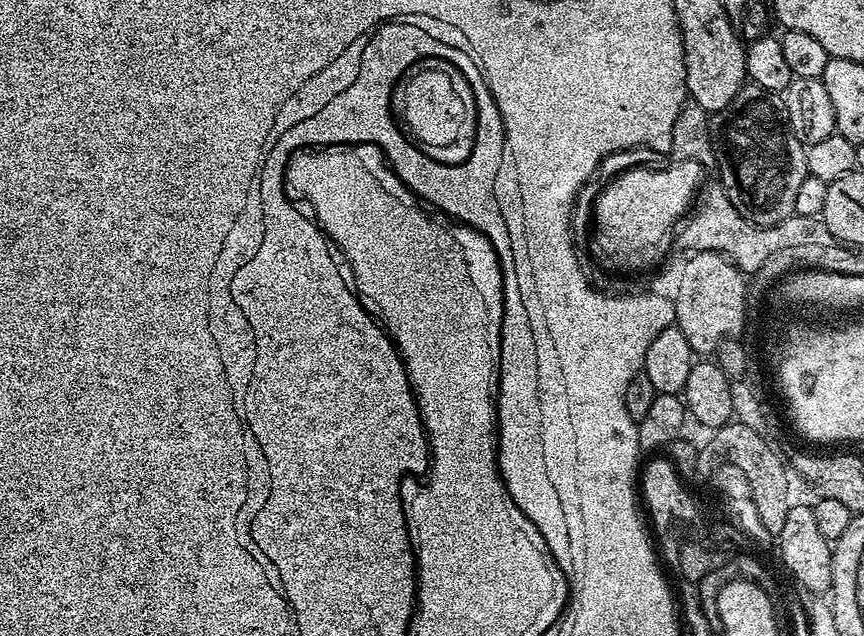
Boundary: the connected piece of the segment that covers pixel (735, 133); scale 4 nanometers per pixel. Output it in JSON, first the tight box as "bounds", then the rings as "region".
{"bounds":[711,82,808,228],"region":[[[748,82],[738,90],[734,102],[726,106],[722,112],[711,113],[712,147],[714,157],[720,163],[719,183],[724,185],[730,202],[750,222],[769,228],[786,217],[793,215],[794,202],[798,189],[808,175],[806,166],[806,146],[794,138],[794,130],[790,130],[790,118],[786,114],[786,102],[783,95],[771,92],[762,86]]]}

